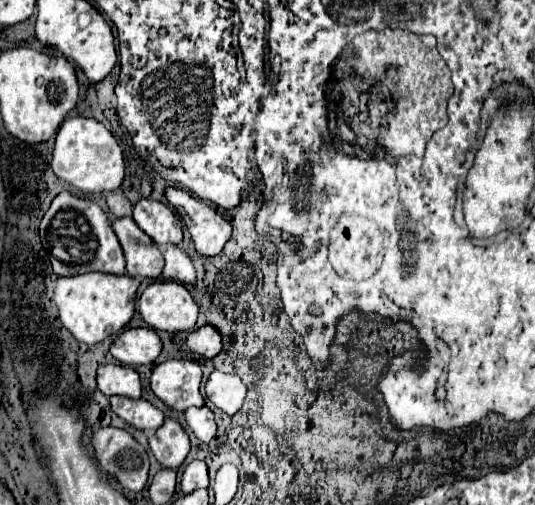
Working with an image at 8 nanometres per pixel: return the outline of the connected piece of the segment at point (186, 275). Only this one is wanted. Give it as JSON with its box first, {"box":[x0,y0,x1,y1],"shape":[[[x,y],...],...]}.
{"box":[162,244,196,284],"shape":[[[168,244],[168,246],[162,246],[162,254],[164,254],[164,260],[166,260],[162,278],[178,280],[182,284],[196,284],[194,264],[182,248],[178,248],[174,244]]]}

